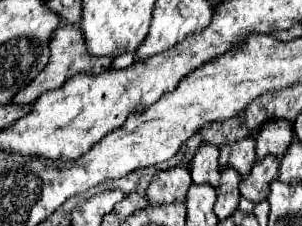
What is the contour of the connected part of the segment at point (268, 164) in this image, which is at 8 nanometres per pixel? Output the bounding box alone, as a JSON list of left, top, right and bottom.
[240,157,278,203]

